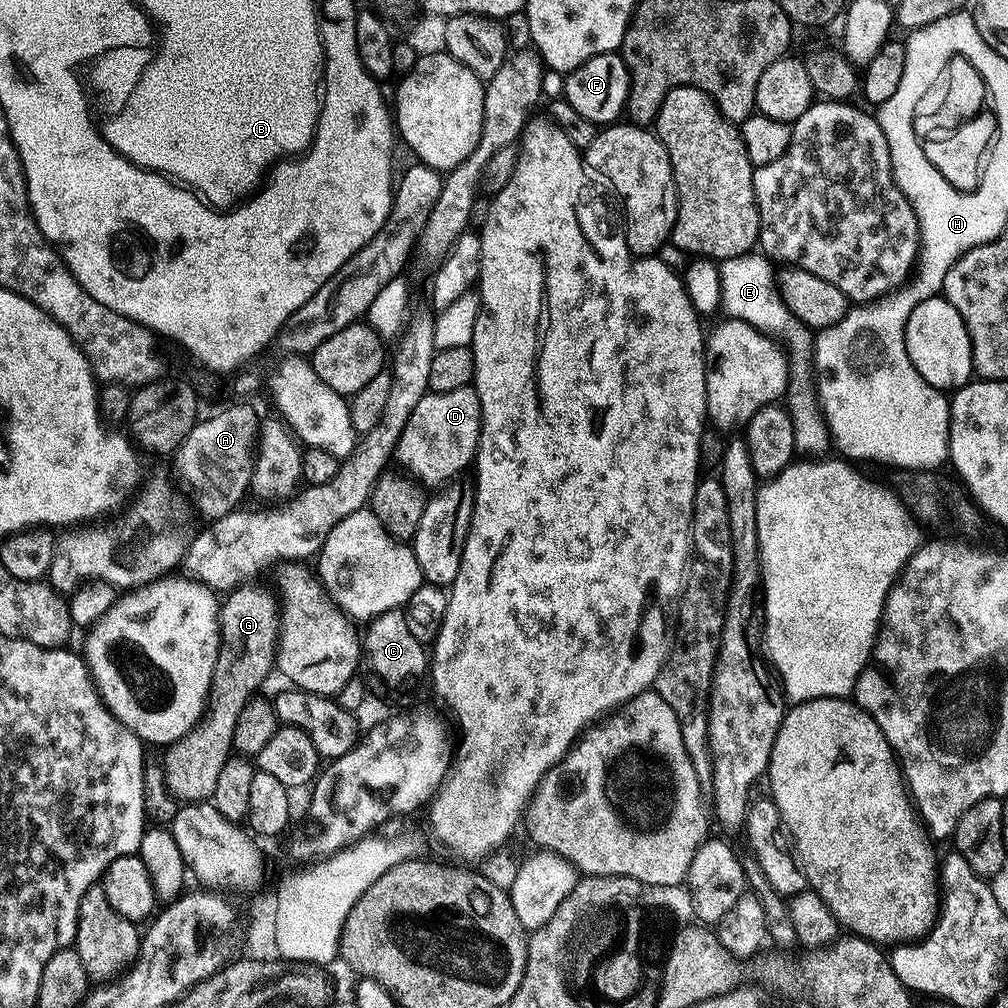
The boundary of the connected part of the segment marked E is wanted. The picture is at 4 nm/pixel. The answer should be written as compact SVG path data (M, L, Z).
M749 254L719 261L719 307L722 312L724 310L725 317L746 322L773 338L785 336L788 339L786 352L790 357L790 379L786 389L786 411L792 420L796 452L809 452L812 455L809 457L820 458L825 455L823 452L827 450L828 444L830 448L830 429L814 387L814 372L810 367L814 356L814 340L809 329L796 319L787 302L780 296L778 276L775 271L772 273L772 268L774 269L773 261L763 254Z

